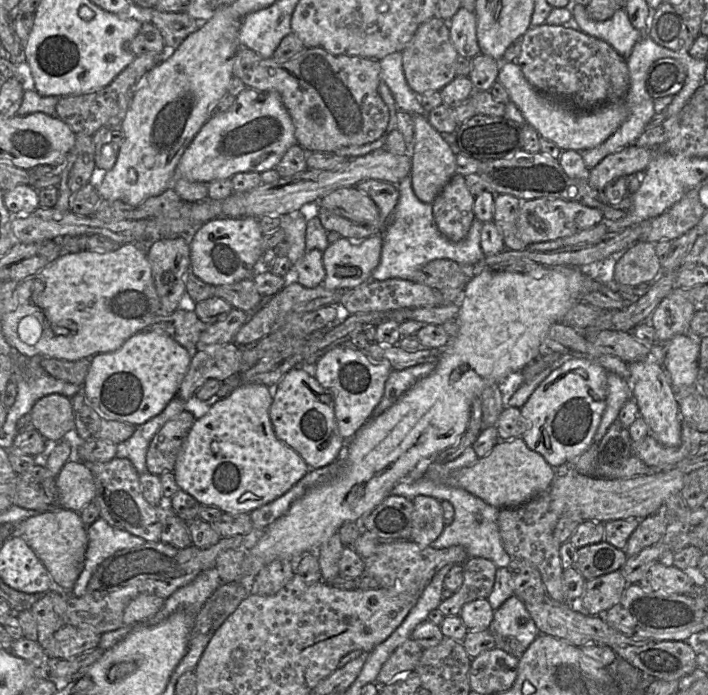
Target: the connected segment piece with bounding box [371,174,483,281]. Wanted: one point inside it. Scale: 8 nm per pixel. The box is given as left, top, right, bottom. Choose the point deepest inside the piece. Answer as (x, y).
(411, 239)

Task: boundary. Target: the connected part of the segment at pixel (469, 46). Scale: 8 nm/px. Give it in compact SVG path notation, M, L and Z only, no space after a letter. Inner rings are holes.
M460 7L448 21L448 28L451 41L459 55L473 59L481 53L476 36L477 17L475 12Z

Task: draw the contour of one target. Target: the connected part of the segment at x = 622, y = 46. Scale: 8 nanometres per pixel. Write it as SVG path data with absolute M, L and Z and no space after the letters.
M571 4L570 7L573 25L582 32L605 41L626 60L635 44L645 35L631 24L624 8L618 8L607 20L596 21L589 17L584 5Z

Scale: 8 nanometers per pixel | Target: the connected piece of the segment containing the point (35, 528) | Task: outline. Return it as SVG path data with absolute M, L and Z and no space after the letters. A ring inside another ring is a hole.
M60 507L56 510L38 513L37 515L13 524L14 531L11 533L11 536L21 537L28 543L48 570L52 580L66 589L67 597L71 593L75 582L83 570L88 546L88 526L82 522L79 513L74 510Z

